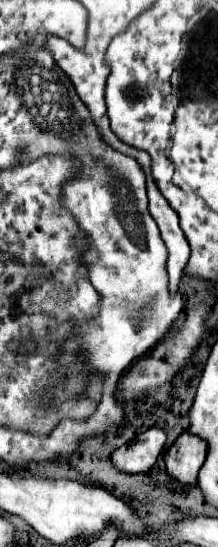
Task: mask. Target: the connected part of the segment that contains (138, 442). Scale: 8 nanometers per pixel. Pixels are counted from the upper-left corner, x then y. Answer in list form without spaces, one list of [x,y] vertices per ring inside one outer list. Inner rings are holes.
[[[149,429],[141,435],[137,435],[131,443],[127,443],[111,453],[113,467],[123,473],[129,473],[129,475],[149,471],[155,465],[157,457],[161,455],[165,439],[167,439],[167,435],[161,429]]]

